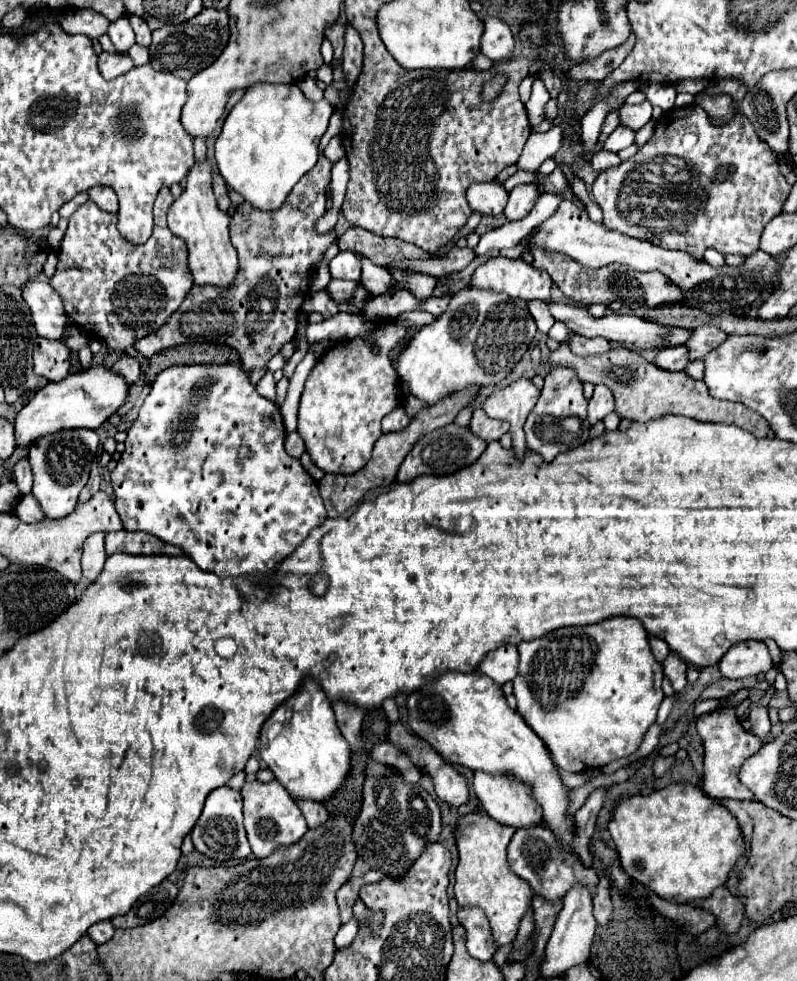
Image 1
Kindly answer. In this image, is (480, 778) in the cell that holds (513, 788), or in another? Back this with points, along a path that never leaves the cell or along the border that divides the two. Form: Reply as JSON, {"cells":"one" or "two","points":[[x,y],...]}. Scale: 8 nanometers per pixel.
{"cells":"one","points":[[494,786]]}

